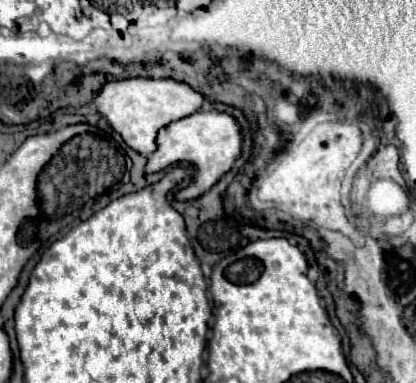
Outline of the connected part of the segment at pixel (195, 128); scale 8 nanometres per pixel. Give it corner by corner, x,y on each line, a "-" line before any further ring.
210,109
210,111
196,111
194,115
188,115
180,121
174,121
162,127
158,131
156,145
158,145
156,153
148,157
146,173
158,173
160,169
172,163
180,163
180,161
196,165
196,179
192,183
192,197
190,197
190,199
196,199
202,193
206,193
240,157
242,137
240,137
240,127
236,125
234,117

